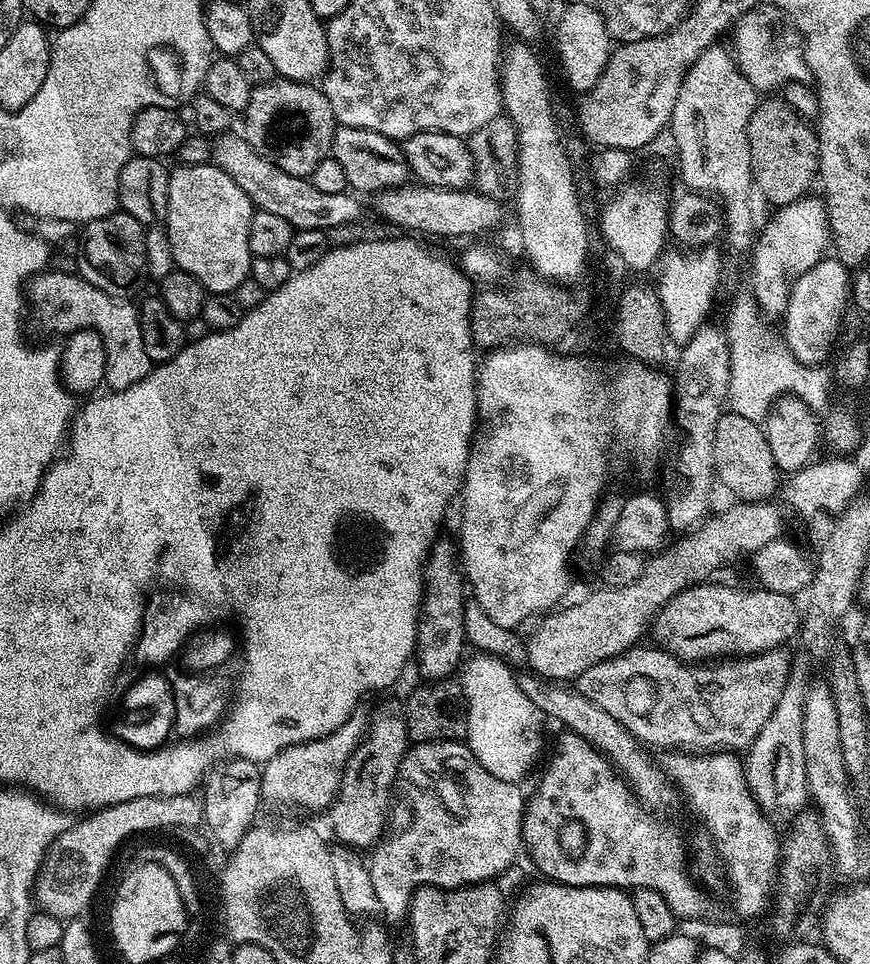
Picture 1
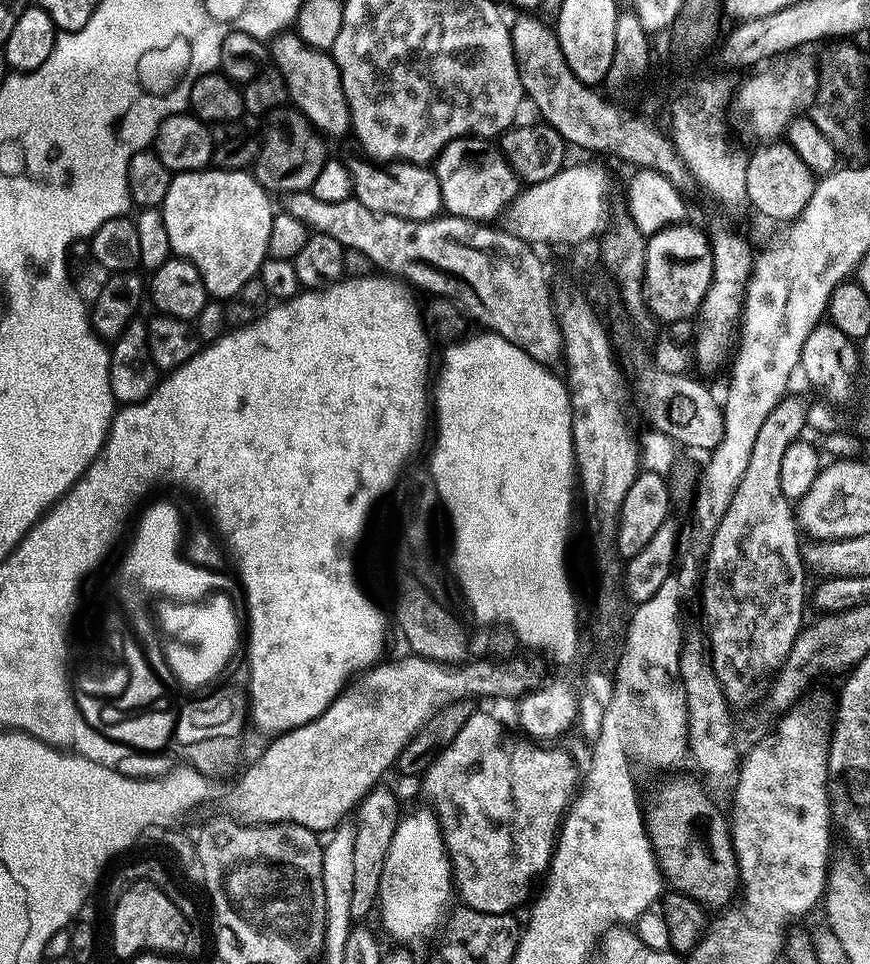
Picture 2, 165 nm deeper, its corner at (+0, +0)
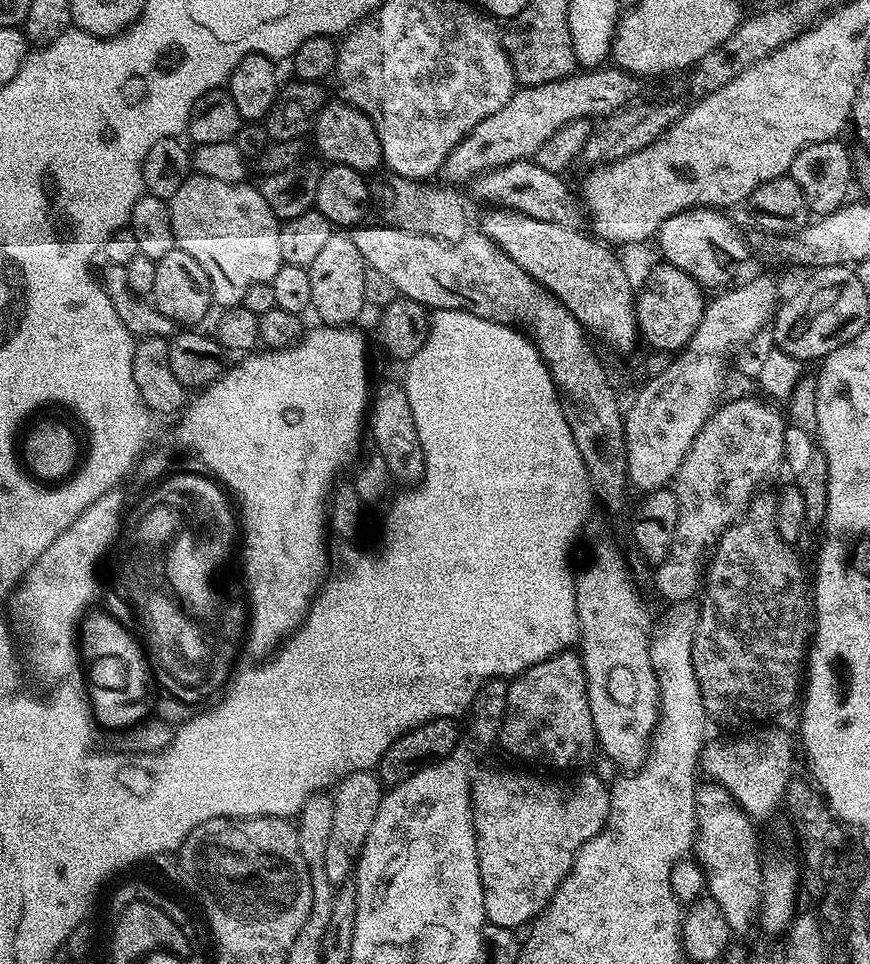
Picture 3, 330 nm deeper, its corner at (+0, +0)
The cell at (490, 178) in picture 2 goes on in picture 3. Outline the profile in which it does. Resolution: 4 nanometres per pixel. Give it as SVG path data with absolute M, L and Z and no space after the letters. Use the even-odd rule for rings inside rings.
M535 159L519 160L510 162L501 168L495 168L484 173L471 185L472 192L480 200L485 200L485 205L495 206L498 208L511 208L514 211L524 212L530 218L542 219L544 222L557 223L560 226L566 226L575 229L583 229L586 224L586 209L582 203L581 197L576 196L568 189L568 184L564 181L563 175L542 170L542 166L536 164Z

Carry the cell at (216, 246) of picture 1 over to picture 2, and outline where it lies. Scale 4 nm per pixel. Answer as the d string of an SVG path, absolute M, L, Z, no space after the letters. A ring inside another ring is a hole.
M209 167L198 172L178 172L173 175L170 190L162 205L166 234L170 234L170 246L179 259L190 261L202 274L209 297L224 302L239 297L246 282L257 279L262 262L268 259L270 222L274 215L273 197L263 188L251 171L227 172Z

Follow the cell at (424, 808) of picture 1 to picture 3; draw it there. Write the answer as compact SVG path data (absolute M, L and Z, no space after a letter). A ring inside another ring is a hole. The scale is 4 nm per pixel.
M484 772L475 777L472 782L472 821L476 831L476 845L480 855L480 877L484 891L484 914L489 925L497 928L519 929L519 924L527 925L536 919L550 902L550 898L558 890L558 886L572 871L572 863L576 860L578 850L599 834L604 828L610 814L610 788L596 776L580 776L573 784L547 784L536 776L523 776L520 772Z

